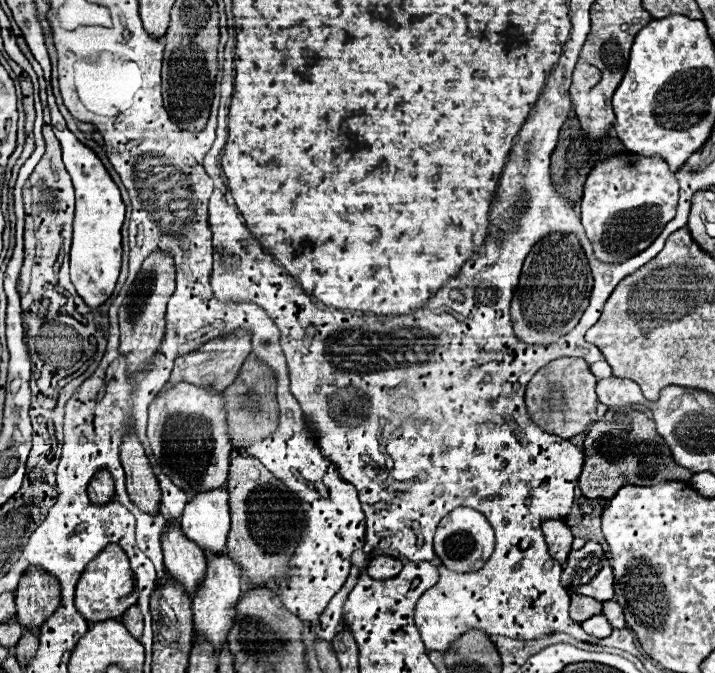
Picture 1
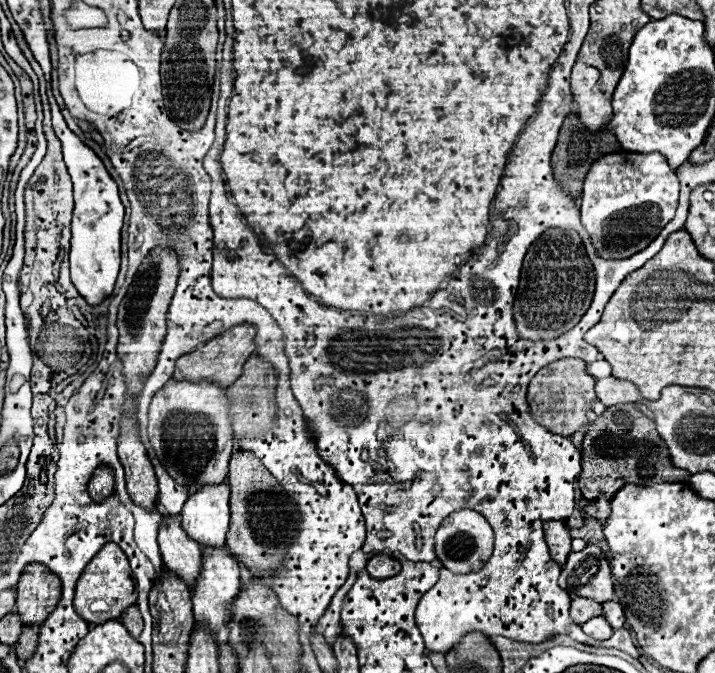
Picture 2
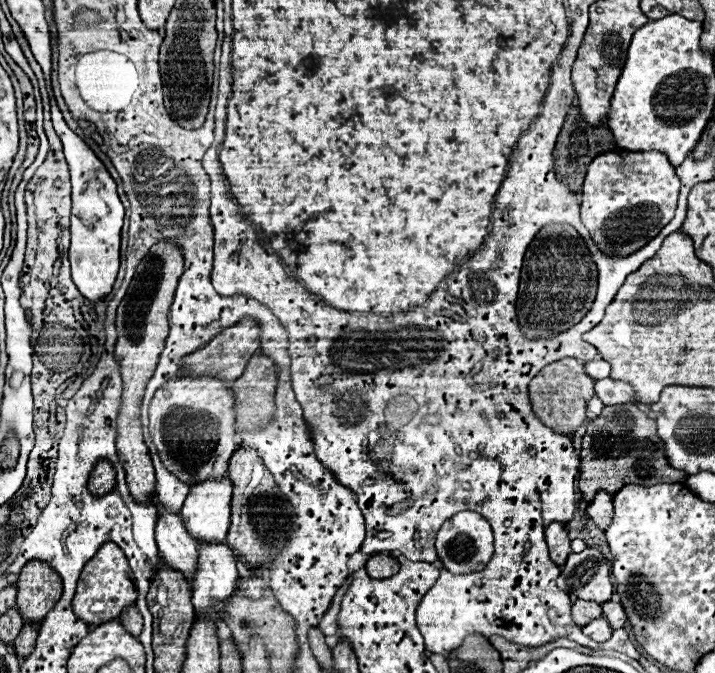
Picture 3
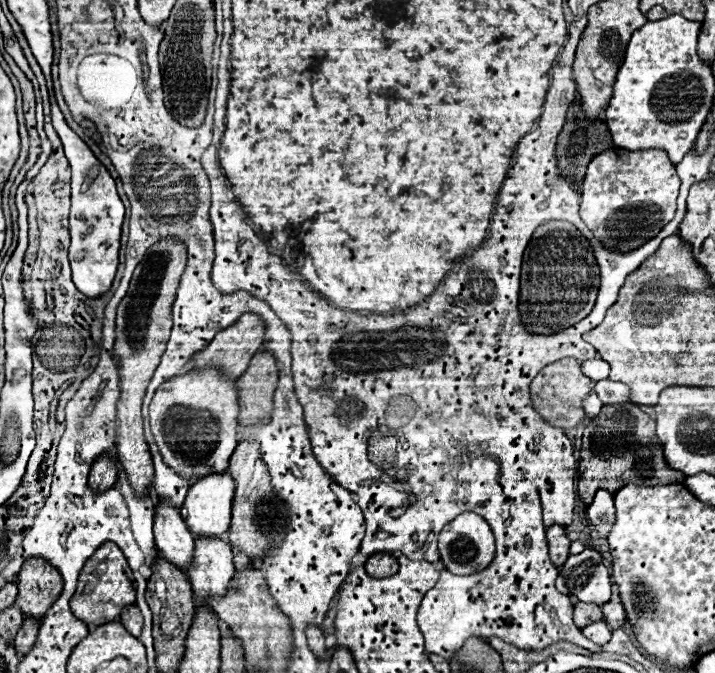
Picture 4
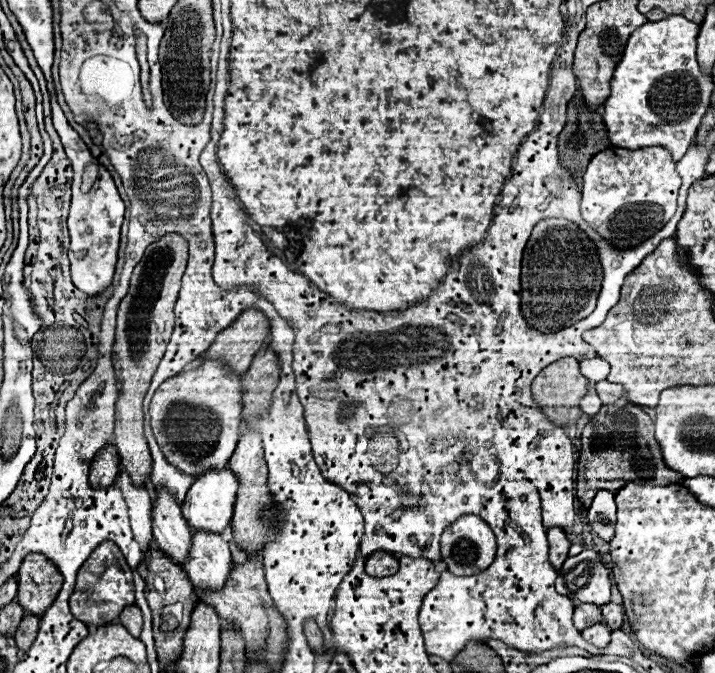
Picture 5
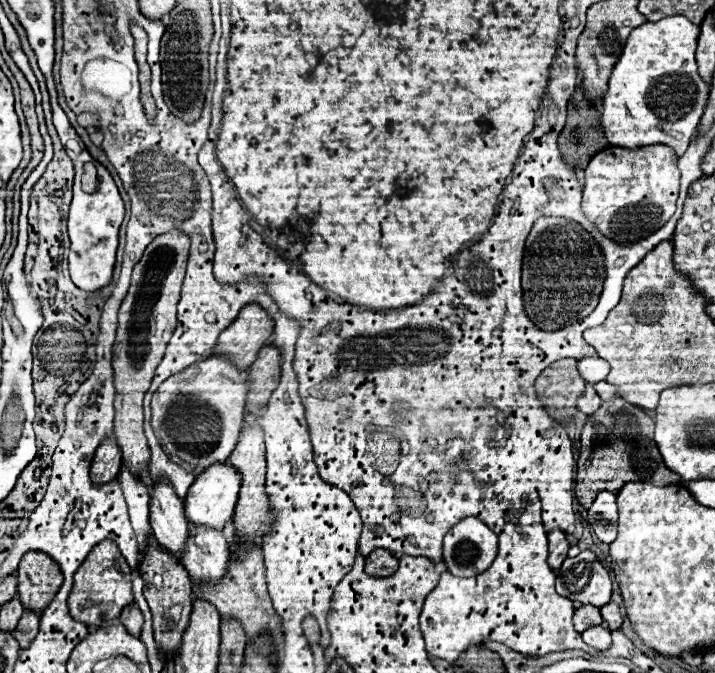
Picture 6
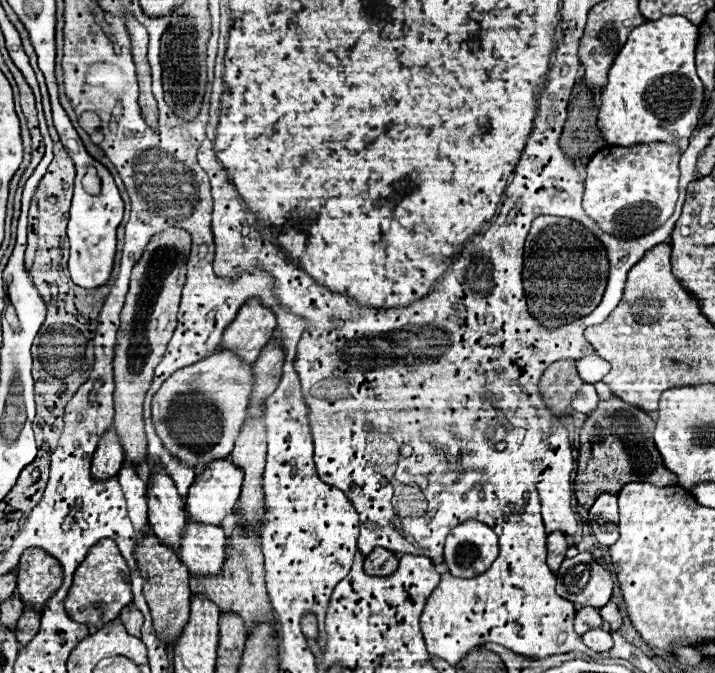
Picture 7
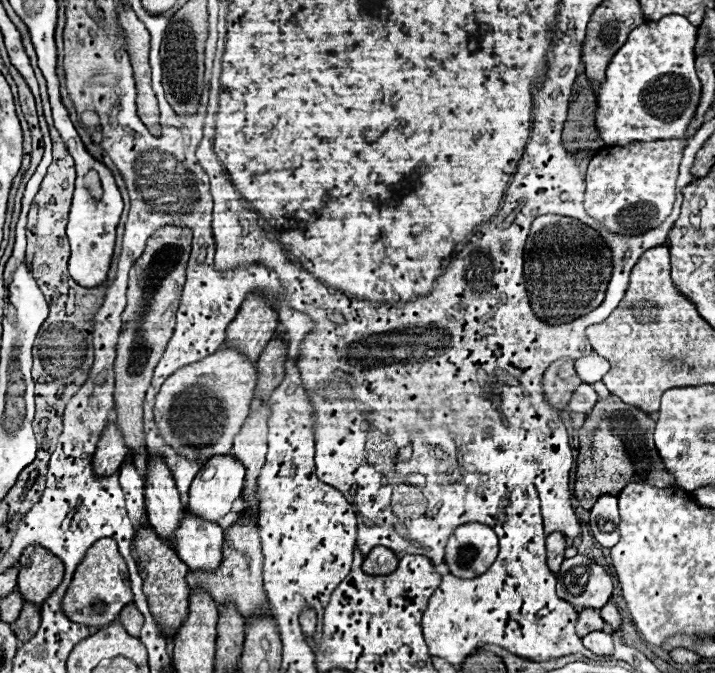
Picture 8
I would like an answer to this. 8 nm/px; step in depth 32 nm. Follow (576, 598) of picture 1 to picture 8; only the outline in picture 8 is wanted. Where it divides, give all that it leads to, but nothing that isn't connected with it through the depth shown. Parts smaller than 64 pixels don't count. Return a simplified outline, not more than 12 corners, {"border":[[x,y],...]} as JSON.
{"border":[[584,608],[576,620],[579,636],[602,630],[604,620],[594,608]]}

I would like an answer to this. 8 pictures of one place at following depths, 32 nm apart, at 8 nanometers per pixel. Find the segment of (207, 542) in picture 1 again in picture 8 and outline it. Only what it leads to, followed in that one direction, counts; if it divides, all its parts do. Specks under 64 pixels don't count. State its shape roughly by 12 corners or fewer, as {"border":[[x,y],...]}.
{"border":[[212,458],[190,486],[188,510],[218,522],[244,486],[244,468]]}

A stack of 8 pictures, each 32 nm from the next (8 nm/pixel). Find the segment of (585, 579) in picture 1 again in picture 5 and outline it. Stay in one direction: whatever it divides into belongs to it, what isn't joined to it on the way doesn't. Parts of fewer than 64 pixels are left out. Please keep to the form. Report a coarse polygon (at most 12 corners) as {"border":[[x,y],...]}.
{"border":[[594,550],[570,556],[556,590],[604,606],[610,574]]}

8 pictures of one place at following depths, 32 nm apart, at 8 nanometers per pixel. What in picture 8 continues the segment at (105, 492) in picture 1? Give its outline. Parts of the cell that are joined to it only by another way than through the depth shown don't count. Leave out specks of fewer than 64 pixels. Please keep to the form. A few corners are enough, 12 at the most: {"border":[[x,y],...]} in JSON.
{"border":[[116,424],[100,436],[92,470],[100,478],[118,472],[128,450]]}

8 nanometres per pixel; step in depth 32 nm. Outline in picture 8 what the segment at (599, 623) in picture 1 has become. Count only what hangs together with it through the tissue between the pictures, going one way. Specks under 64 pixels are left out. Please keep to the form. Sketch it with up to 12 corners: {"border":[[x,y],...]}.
{"border":[[602,630],[588,632],[582,640],[594,654],[612,654],[612,636]]}

